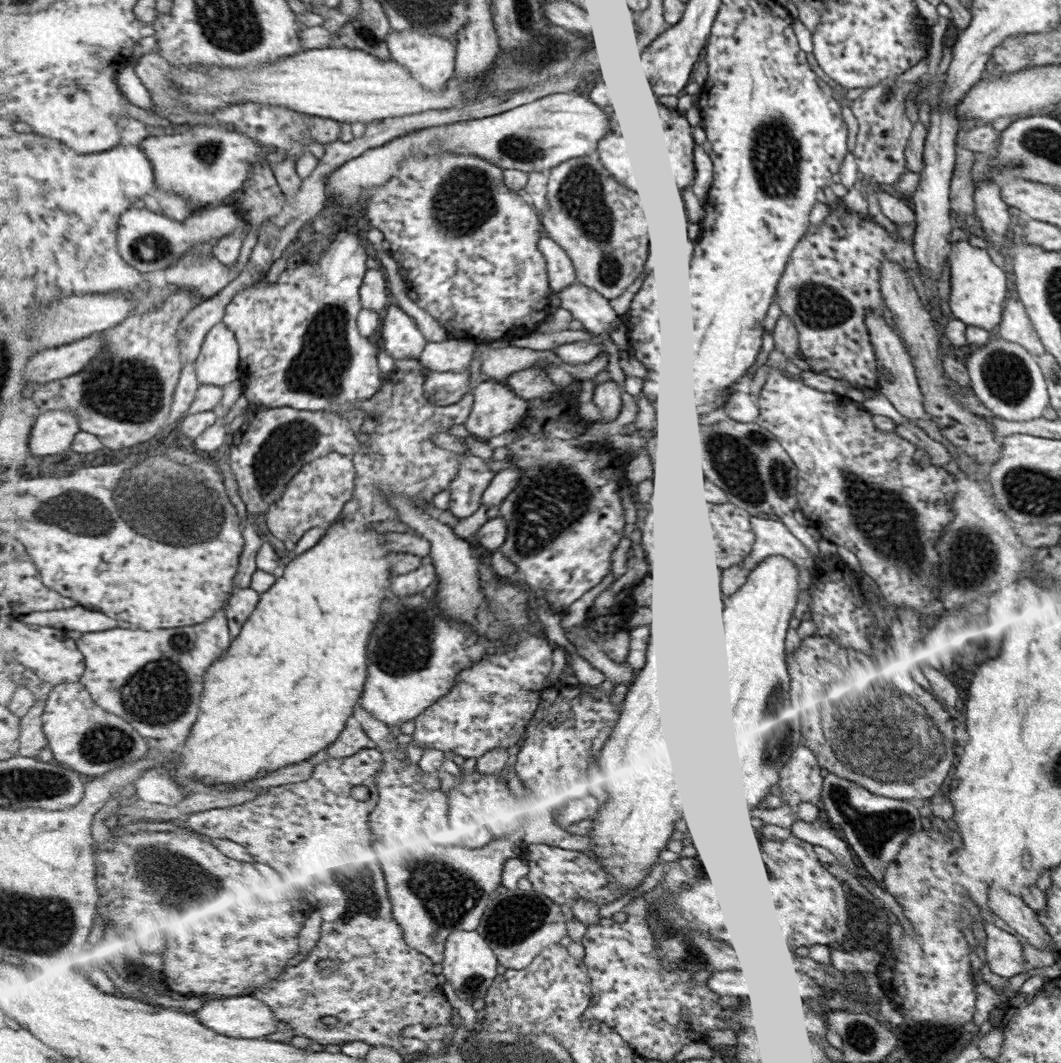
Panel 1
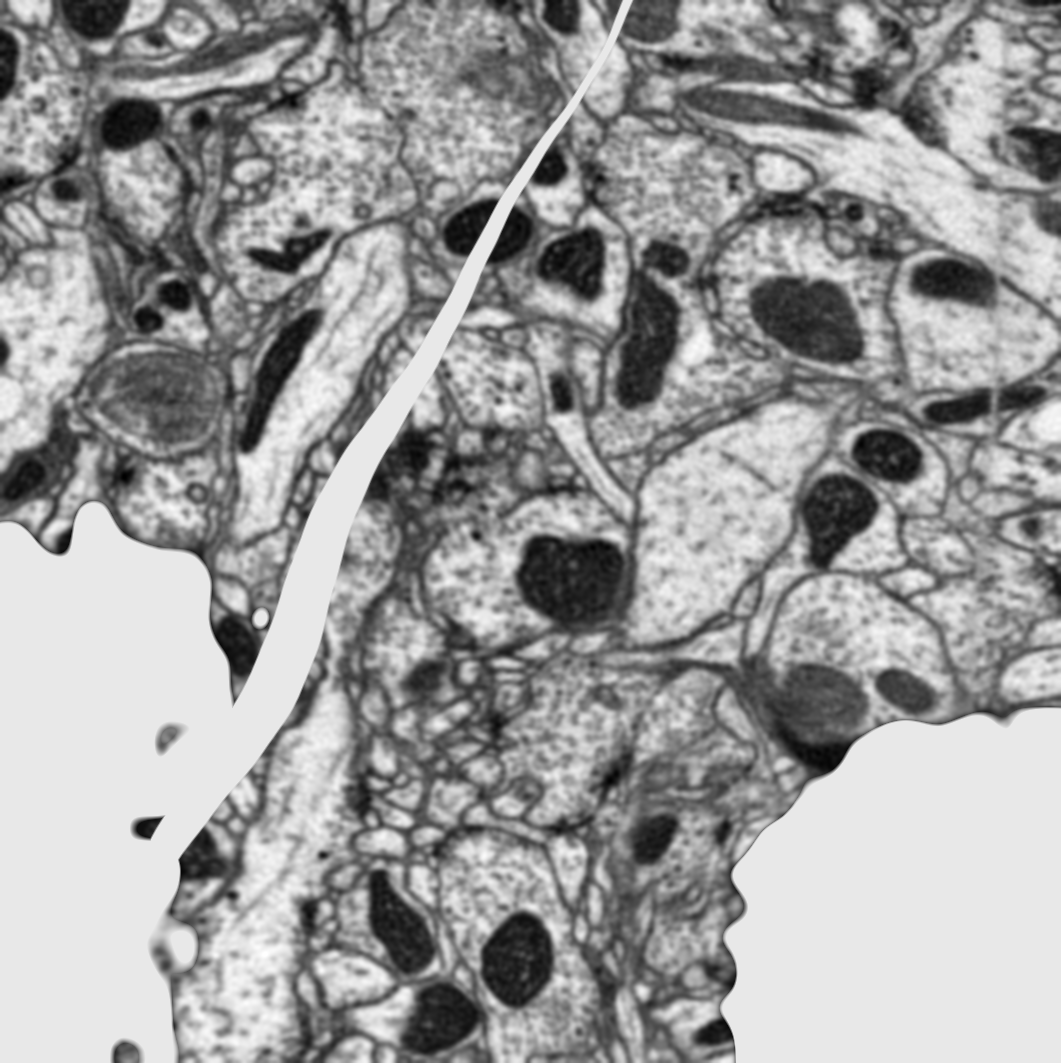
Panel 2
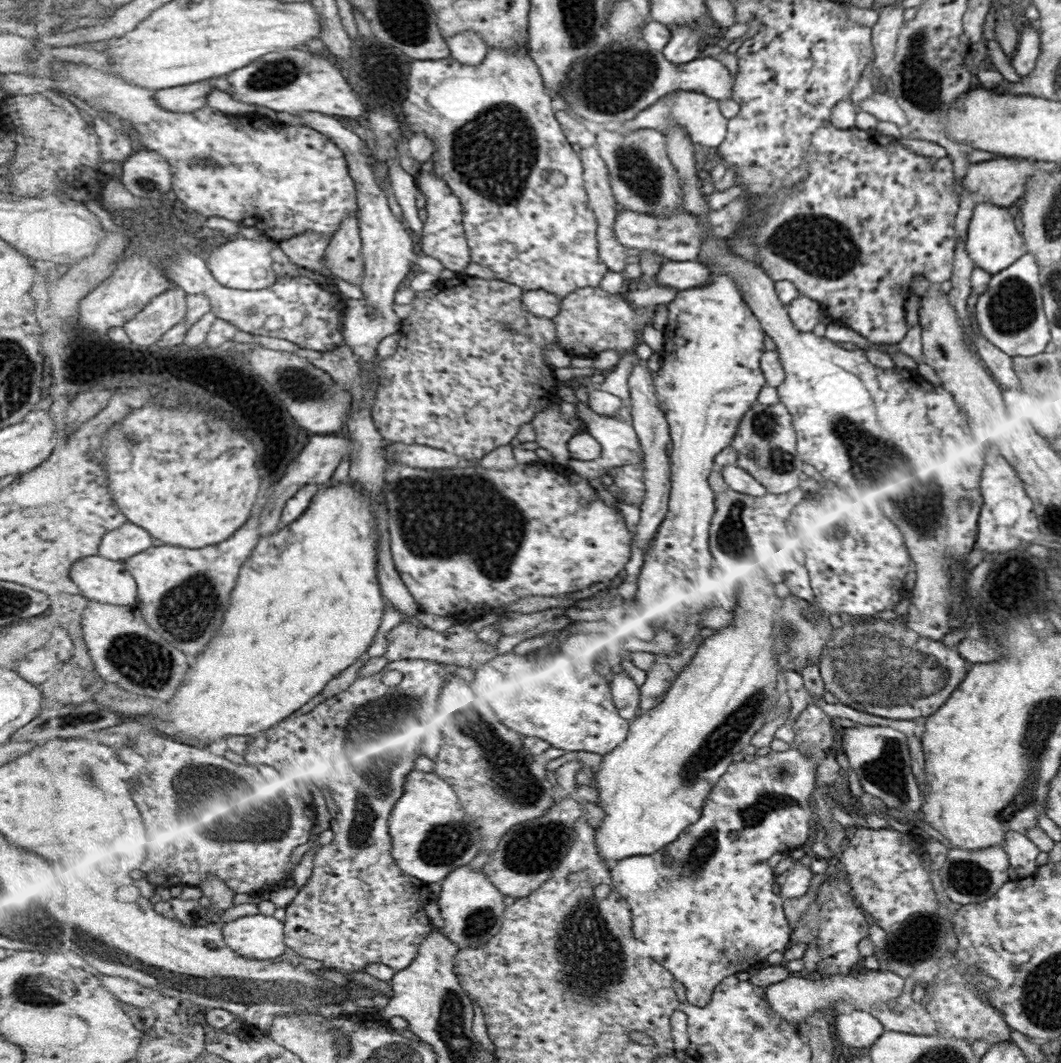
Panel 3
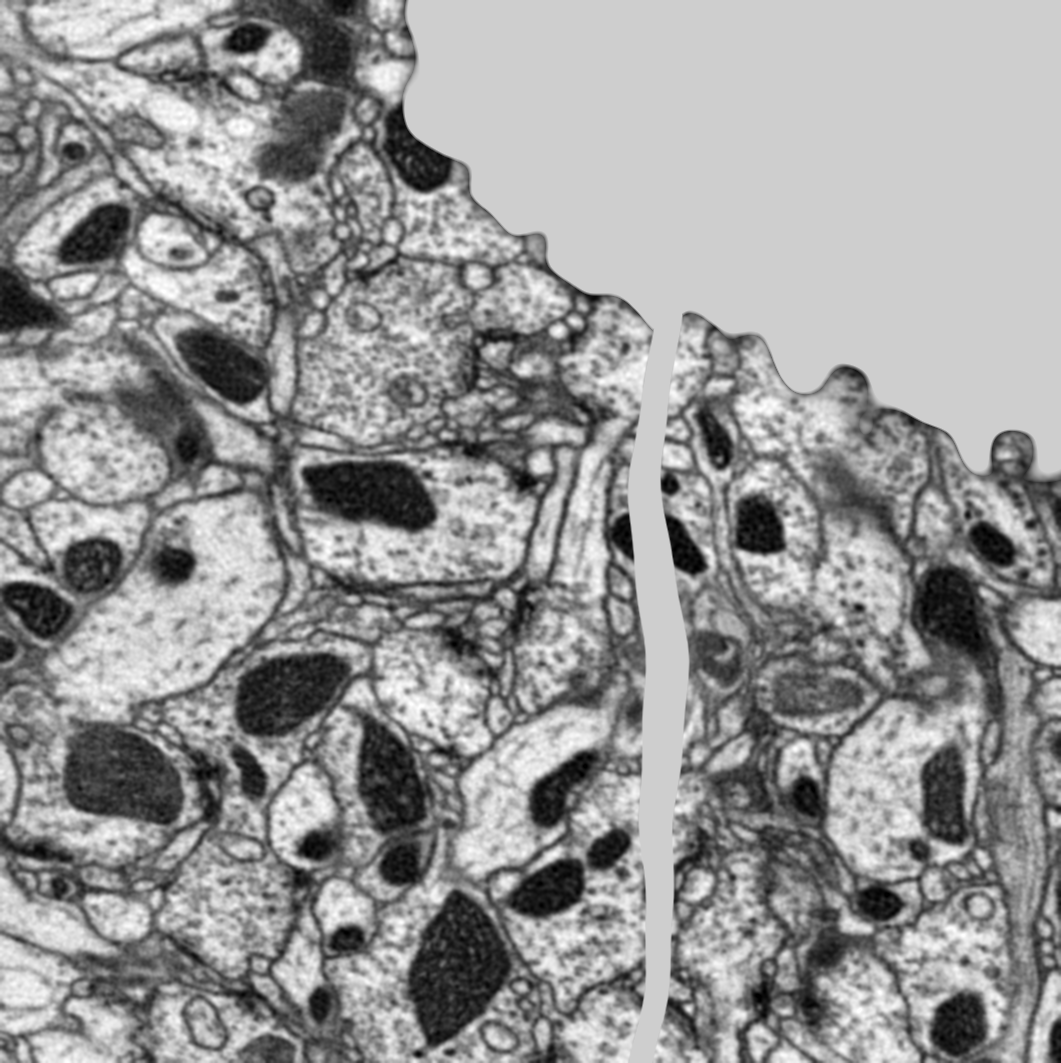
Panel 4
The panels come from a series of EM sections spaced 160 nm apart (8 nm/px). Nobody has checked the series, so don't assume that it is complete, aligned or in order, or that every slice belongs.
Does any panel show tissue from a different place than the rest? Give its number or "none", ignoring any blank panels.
none

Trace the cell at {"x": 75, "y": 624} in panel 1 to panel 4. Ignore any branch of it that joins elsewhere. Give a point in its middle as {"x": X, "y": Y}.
{"x": 28, "y": 490}

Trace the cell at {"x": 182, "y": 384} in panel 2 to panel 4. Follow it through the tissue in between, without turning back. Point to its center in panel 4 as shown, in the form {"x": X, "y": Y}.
{"x": 807, "y": 698}

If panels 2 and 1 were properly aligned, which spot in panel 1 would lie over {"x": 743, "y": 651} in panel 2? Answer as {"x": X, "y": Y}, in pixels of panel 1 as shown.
{"x": 244, "y": 551}

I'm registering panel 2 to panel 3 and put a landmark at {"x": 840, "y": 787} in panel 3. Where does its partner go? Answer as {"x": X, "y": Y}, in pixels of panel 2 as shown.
{"x": 205, "y": 276}

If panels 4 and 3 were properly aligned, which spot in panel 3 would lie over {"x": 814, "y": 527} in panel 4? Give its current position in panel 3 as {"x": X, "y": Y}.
{"x": 881, "y": 520}

